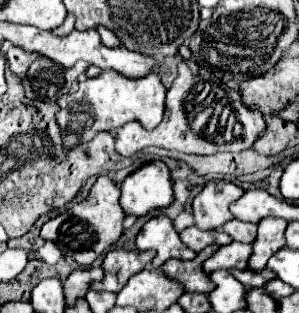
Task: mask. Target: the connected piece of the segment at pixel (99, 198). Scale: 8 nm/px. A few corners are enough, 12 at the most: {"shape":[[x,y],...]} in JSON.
{"shape":[[119,186],[89,196],[53,216],[41,238],[91,266],[123,234]]}

